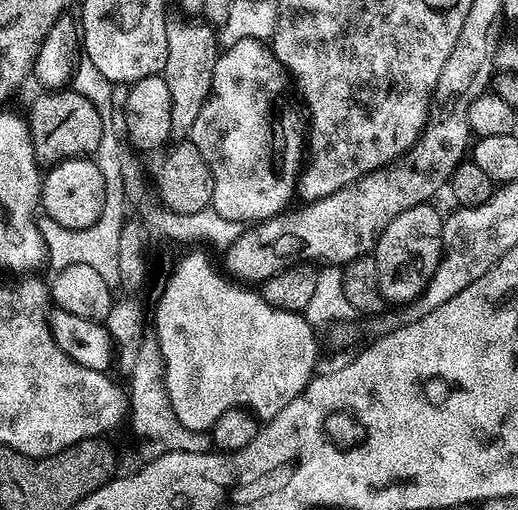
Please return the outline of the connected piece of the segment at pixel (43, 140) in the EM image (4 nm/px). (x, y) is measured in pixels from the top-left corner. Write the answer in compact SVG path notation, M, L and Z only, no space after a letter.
M44 90L26 112L28 129L37 161L41 165L61 164L63 160L91 157L102 138L102 120L93 103L73 90Z

